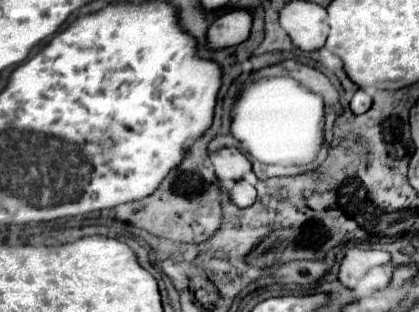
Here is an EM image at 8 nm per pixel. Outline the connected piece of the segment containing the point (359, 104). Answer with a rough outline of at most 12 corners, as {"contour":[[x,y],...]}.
{"contour":[[359,88],[351,98],[353,114],[365,114],[373,96]]}

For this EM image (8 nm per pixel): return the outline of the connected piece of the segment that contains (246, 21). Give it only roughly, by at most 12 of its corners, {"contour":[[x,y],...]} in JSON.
{"contour":[[233,8],[211,24],[211,50],[241,44],[249,36],[253,16]]}

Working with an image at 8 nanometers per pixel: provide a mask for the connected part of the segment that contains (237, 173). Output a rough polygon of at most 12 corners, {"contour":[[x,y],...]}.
{"contour":[[237,148],[211,152],[217,178],[243,180],[253,170]]}

